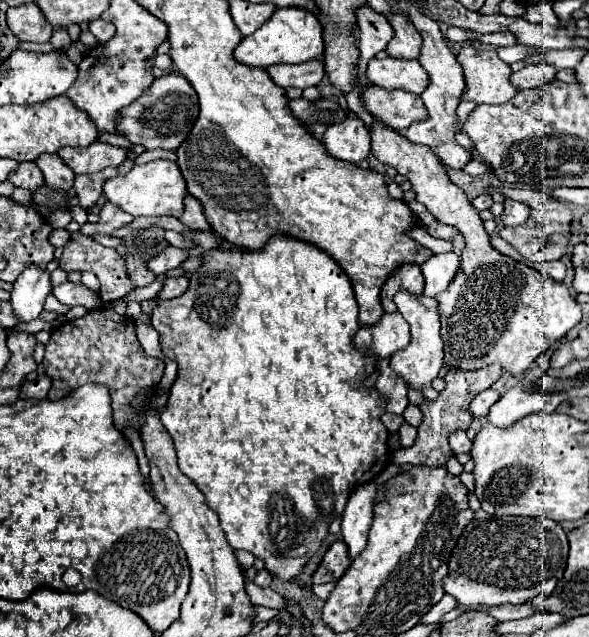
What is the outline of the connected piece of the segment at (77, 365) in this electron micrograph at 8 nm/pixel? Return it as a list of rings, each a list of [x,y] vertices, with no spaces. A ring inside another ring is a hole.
[[[99,307],[87,311],[87,315],[81,319],[63,323],[53,331],[51,341],[45,345],[43,367],[53,381],[49,399],[61,399],[63,395],[75,391],[85,383],[107,385],[111,389],[113,423],[119,431],[123,431],[125,425],[139,429],[141,417],[133,411],[131,401],[137,391],[145,387],[155,387],[161,381],[165,363],[161,359],[149,357],[143,351],[131,319],[123,319],[111,307]]]

